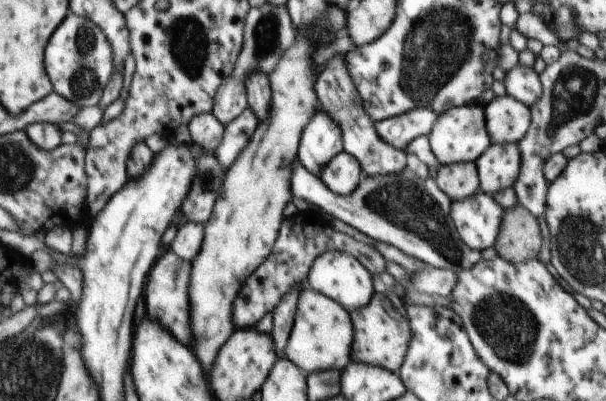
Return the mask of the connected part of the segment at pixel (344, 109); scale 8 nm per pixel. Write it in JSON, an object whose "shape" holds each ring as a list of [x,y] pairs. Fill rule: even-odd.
{"shape":[[[336,56],[329,65],[325,67],[325,71],[319,73],[319,81],[317,81],[317,97],[321,101],[321,107],[329,113],[329,117],[333,117],[343,135],[341,135],[342,150],[350,153],[359,160],[362,165],[362,173],[365,176],[378,176],[385,174],[399,173],[406,166],[406,153],[395,149],[392,145],[386,144],[380,140],[375,131],[374,121],[367,115],[349,73],[345,71],[345,63],[343,56]]]}

